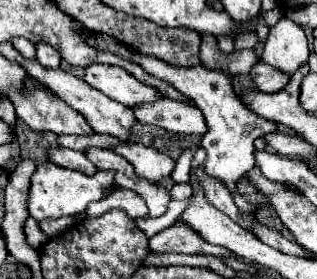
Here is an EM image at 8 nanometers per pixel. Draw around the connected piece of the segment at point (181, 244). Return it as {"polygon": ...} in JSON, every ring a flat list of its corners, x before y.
{"polygon":[[172,225,154,237,148,239,150,251,154,253,206,253,206,255,218,255,218,257,228,257,230,251,224,247,216,247,210,243,204,243,192,229,186,225]]}

